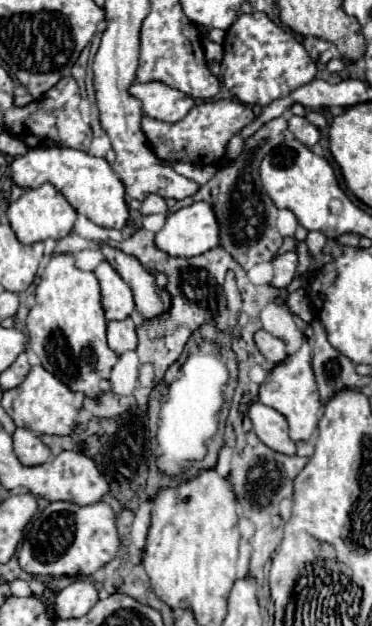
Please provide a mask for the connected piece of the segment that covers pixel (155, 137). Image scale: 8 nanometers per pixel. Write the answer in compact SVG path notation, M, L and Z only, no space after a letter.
M213 100L207 102L207 106L195 106L191 110L191 122L167 124L145 116L141 120L141 130L161 160L213 164L223 156L229 138L237 134L243 126L247 126L253 118L255 118L253 110L237 100Z

